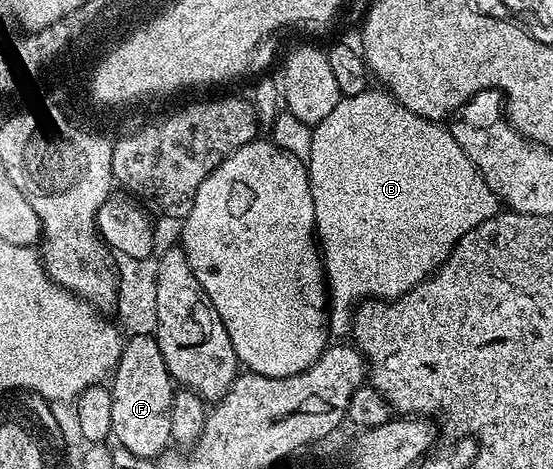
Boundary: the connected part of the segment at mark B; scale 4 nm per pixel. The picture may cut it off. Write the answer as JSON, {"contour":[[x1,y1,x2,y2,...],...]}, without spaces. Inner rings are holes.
{"contour":[[369,88,357,96,340,97,337,108,333,108,333,112,325,116,325,120,321,120,313,127,312,147,309,148,309,158,305,161,313,196,317,245,321,251,323,272,329,287,329,330,332,335,350,335,353,311,364,300,400,298,403,294,408,294,417,284,430,278,453,252,461,236,477,228,477,224,489,220,501,206,489,184,483,181,479,169,471,163,469,156,465,156,461,144,457,144,457,140,446,125,430,122,427,118,417,116,417,112,409,112,409,108,405,108,405,104,401,104,397,98,387,93,386,89,378,89]]}

